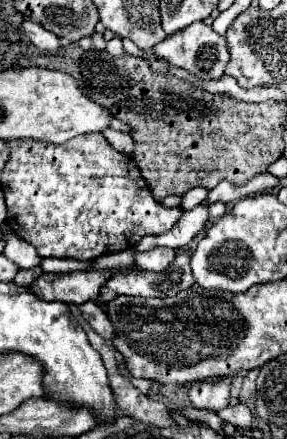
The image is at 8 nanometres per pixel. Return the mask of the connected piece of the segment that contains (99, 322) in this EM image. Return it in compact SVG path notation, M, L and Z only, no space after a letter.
M88 302L88 306L78 306L78 308L80 308L84 320L88 320L90 326L92 326L104 340L108 340L108 342L114 340L114 336L116 336L116 334L114 334L114 326L112 326L112 322L108 320L108 314L106 314L106 310L104 310L102 306L98 306L96 302Z

